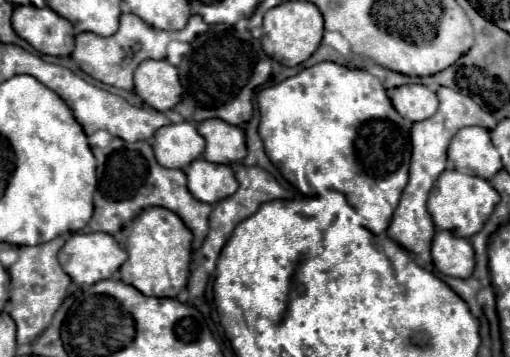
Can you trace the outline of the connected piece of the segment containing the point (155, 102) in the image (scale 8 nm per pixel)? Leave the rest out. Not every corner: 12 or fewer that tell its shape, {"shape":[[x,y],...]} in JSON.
{"shape":[[144,60],[136,94],[166,112],[182,100],[176,66]]}

